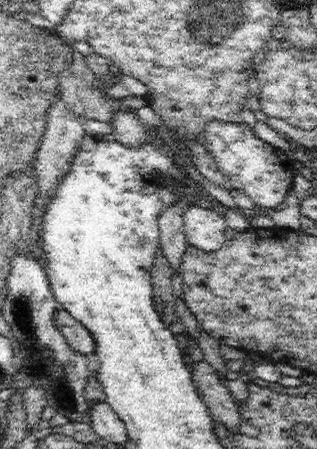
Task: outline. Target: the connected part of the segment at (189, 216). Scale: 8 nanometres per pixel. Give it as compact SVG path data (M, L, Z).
M194 205L186 207L183 227L187 244L206 252L220 250L233 230L216 208L207 209Z

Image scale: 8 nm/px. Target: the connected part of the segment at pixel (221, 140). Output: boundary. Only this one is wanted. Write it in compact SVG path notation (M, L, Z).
M209 122L204 128L204 139L207 152L212 154L222 173L228 176L234 190L242 191L255 204L268 208L284 202L284 197L293 188L295 177L292 161L285 151L257 137L256 132L244 122Z

